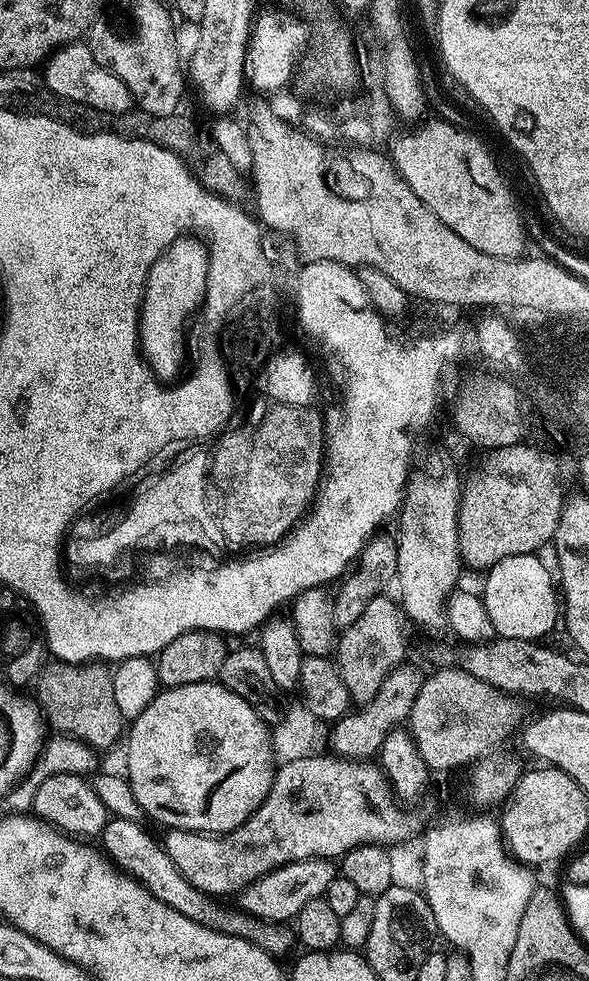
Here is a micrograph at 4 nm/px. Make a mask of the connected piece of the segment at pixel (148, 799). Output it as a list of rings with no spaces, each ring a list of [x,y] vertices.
[[[216,680],[194,682],[190,686],[164,688],[157,691],[156,697],[150,702],[150,706],[146,706],[146,710],[142,710],[142,714],[138,714],[138,718],[131,721],[126,732],[127,740],[128,770],[126,770],[126,777],[129,786],[132,788],[134,798],[137,799],[141,813],[144,816],[148,815],[152,820],[157,820],[160,824],[164,824],[165,829],[181,828],[182,830],[205,834],[219,834],[234,830],[238,826],[242,826],[242,822],[246,822],[246,818],[250,818],[254,814],[254,810],[258,810],[258,806],[262,806],[266,794],[270,794],[272,780],[276,777],[277,765],[273,761],[272,733],[269,725],[264,723],[264,719],[256,711],[256,708],[250,706],[250,702],[246,702],[246,698],[238,698],[238,694],[234,694],[224,684]]]

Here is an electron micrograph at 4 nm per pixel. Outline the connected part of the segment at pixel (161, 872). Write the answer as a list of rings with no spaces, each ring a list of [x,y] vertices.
[[[112,818],[109,819],[102,833],[102,841],[104,840],[103,855],[121,873],[131,877],[145,891],[154,898],[158,898],[158,902],[166,902],[166,906],[186,914],[186,918],[213,927],[217,932],[224,932],[228,936],[240,936],[243,940],[250,940],[267,952],[279,953],[279,948],[284,944],[283,931],[285,929],[281,925],[255,920],[252,916],[247,916],[241,912],[216,914],[213,897],[207,896],[205,892],[194,886],[190,886],[190,882],[186,882],[186,878],[182,878],[182,874],[178,874],[178,866],[174,866],[174,862],[170,862],[170,856],[166,854],[163,843],[157,837],[155,840],[142,825],[135,824],[135,822],[136,820],[132,818]]]

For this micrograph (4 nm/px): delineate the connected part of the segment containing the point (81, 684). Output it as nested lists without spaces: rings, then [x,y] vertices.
[[[45,663],[34,680],[34,699],[40,706],[43,719],[55,733],[71,736],[89,748],[103,752],[123,737],[126,721],[114,699],[112,672],[100,664],[103,663]]]

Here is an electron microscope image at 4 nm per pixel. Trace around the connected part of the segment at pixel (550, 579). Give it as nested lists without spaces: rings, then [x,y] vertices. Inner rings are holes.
[[[536,554],[507,556],[487,569],[482,596],[488,602],[496,600],[494,619],[497,637],[540,642],[558,624],[558,588],[554,583],[554,572],[540,558]]]

